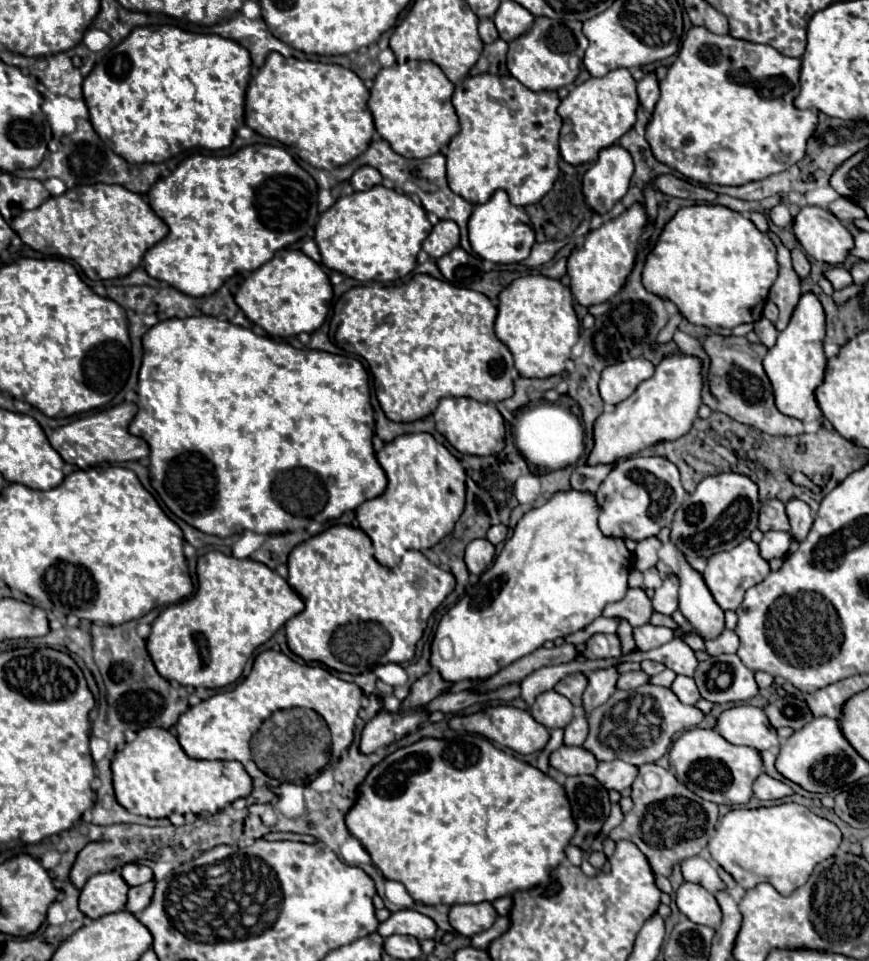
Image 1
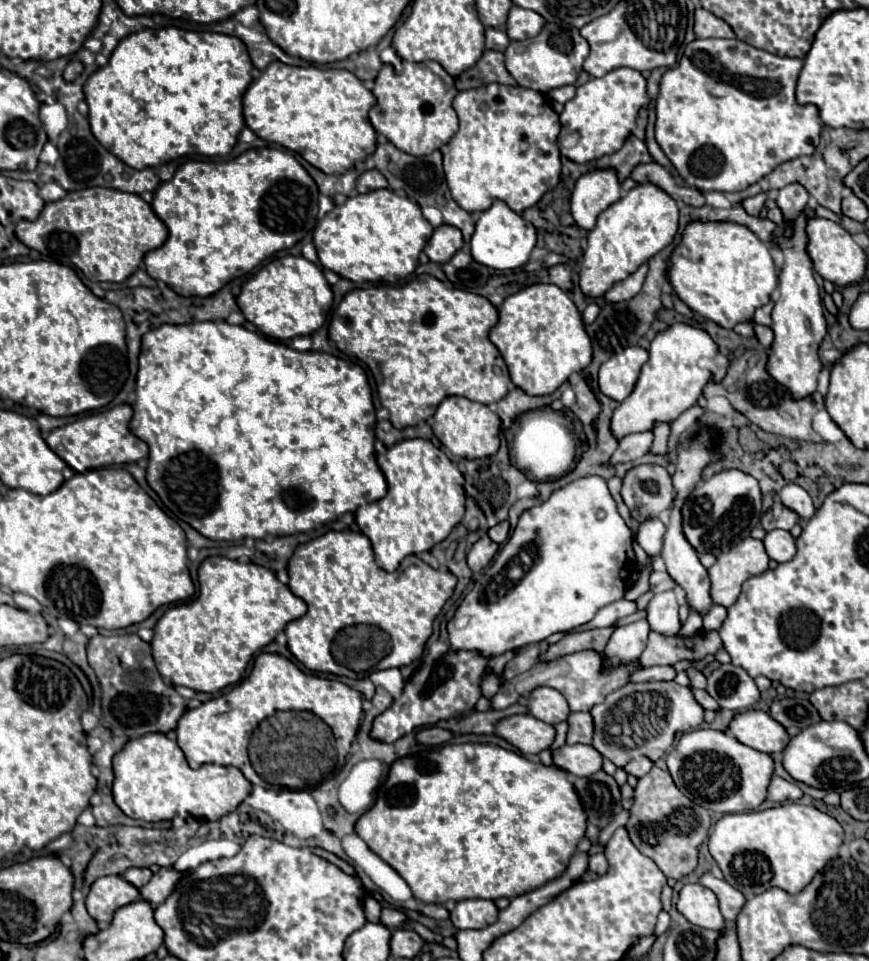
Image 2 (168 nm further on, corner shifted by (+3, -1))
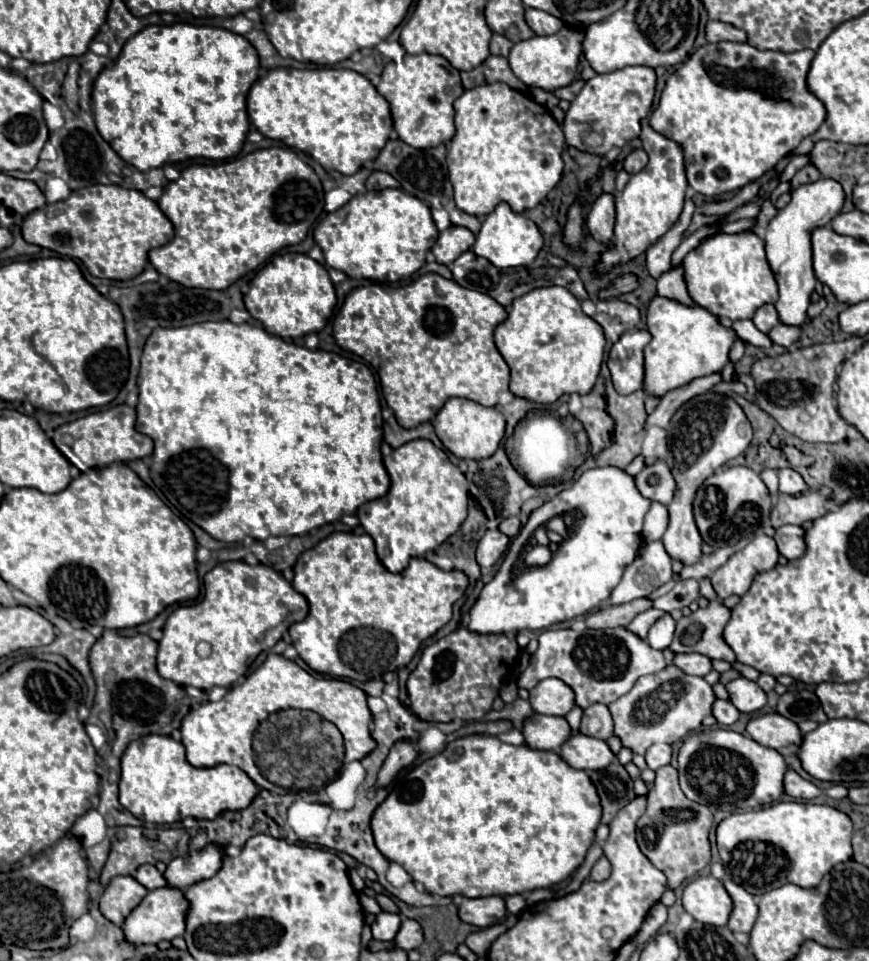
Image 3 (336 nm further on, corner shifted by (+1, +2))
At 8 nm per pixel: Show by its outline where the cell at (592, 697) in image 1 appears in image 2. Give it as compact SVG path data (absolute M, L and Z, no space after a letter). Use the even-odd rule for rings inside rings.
M646 619L618 627L604 649L606 663L618 665L618 663L630 663L638 659L640 653L644 651L648 633L650 633L650 625Z

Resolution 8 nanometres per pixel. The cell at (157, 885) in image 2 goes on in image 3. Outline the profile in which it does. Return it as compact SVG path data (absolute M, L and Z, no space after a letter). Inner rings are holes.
M210 844L202 850L194 850L188 856L174 858L164 872L164 878L170 888L186 890L196 882L212 878L220 870L222 858L224 858L222 848L216 844Z

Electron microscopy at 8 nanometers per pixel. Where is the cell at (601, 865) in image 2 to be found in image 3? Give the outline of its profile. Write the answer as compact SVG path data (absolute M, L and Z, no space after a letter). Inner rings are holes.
M602 856L596 864L594 864L594 868L592 868L592 872L590 872L590 878L592 880L606 880L610 876L610 862Z

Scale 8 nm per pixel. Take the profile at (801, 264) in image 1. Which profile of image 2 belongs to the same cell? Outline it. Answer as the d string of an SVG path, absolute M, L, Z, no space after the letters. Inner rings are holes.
M792 183L792 185L786 185L784 189L778 191L776 203L784 213L784 219L794 219L808 205L808 199L810 199L810 195L804 189L804 185Z

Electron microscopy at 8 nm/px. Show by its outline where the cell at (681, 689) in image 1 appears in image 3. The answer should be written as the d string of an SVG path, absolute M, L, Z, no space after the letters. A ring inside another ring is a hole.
M716 698L714 704L712 704L712 714L714 718L718 720L718 724L724 724L724 726L730 726L738 720L740 712L728 702L728 700L722 700L722 698Z

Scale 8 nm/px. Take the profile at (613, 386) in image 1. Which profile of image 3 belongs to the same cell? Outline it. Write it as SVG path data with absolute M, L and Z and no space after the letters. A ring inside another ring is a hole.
M632 330L612 346L608 370L618 394L626 396L642 388L644 382L644 346L650 342L648 330Z

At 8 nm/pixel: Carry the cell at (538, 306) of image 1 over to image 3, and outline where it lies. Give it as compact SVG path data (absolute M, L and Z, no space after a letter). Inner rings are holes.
M562 286L534 288L516 298L508 318L494 330L494 340L510 366L510 390L520 398L550 404L562 394L588 394L604 358L604 332L582 312L580 300Z

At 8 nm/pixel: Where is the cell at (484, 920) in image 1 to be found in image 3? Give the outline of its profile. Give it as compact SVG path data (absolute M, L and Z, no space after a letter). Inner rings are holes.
M488 896L488 898L464 898L458 908L458 916L462 922L488 928L506 918L506 904L502 896Z

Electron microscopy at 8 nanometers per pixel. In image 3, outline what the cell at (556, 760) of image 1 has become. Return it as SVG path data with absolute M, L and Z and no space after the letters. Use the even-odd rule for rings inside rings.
M584 734L570 736L558 750L558 754L578 770L602 770L614 762L614 754L608 744Z

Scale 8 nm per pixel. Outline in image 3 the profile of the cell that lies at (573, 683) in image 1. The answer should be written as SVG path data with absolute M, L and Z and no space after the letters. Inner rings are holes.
M626 628L614 630L546 630L538 638L538 650L530 658L530 666L518 676L518 688L534 688L544 678L558 678L576 694L576 706L582 710L596 702L610 704L630 692L634 682L644 674L666 668L666 654L650 648Z

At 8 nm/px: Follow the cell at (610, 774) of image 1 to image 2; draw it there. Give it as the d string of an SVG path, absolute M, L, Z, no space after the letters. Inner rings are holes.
M636 757L636 759L632 759L624 769L626 769L628 775L644 777L644 773L648 773L652 767L654 767L654 761L652 761L652 759L648 759L648 757Z

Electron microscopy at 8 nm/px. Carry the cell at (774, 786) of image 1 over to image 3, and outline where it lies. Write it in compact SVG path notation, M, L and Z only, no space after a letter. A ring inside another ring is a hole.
M790 768L784 774L784 792L792 798L802 798L802 800L812 800L820 796L820 790L810 780L804 780Z

